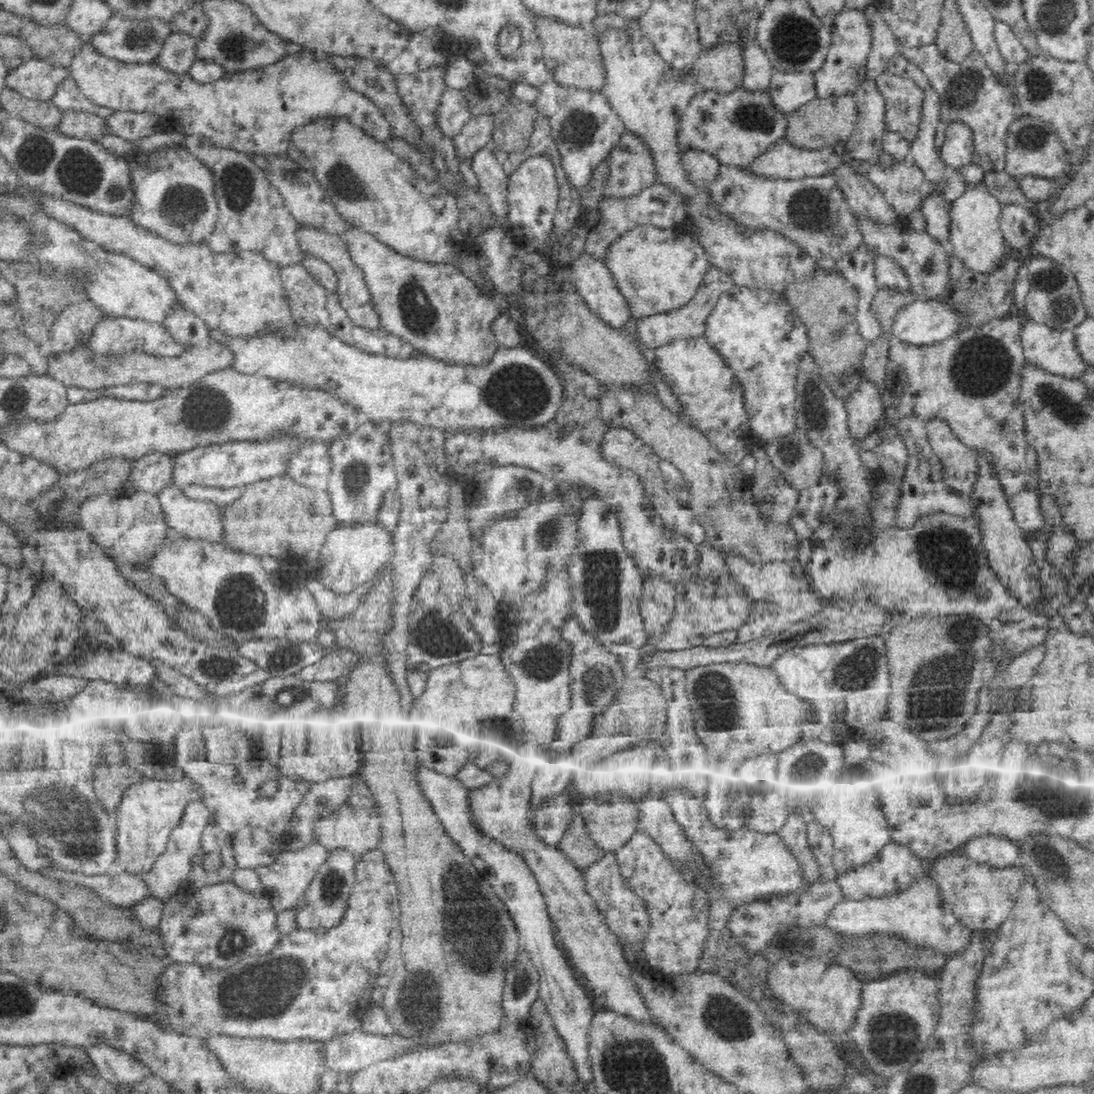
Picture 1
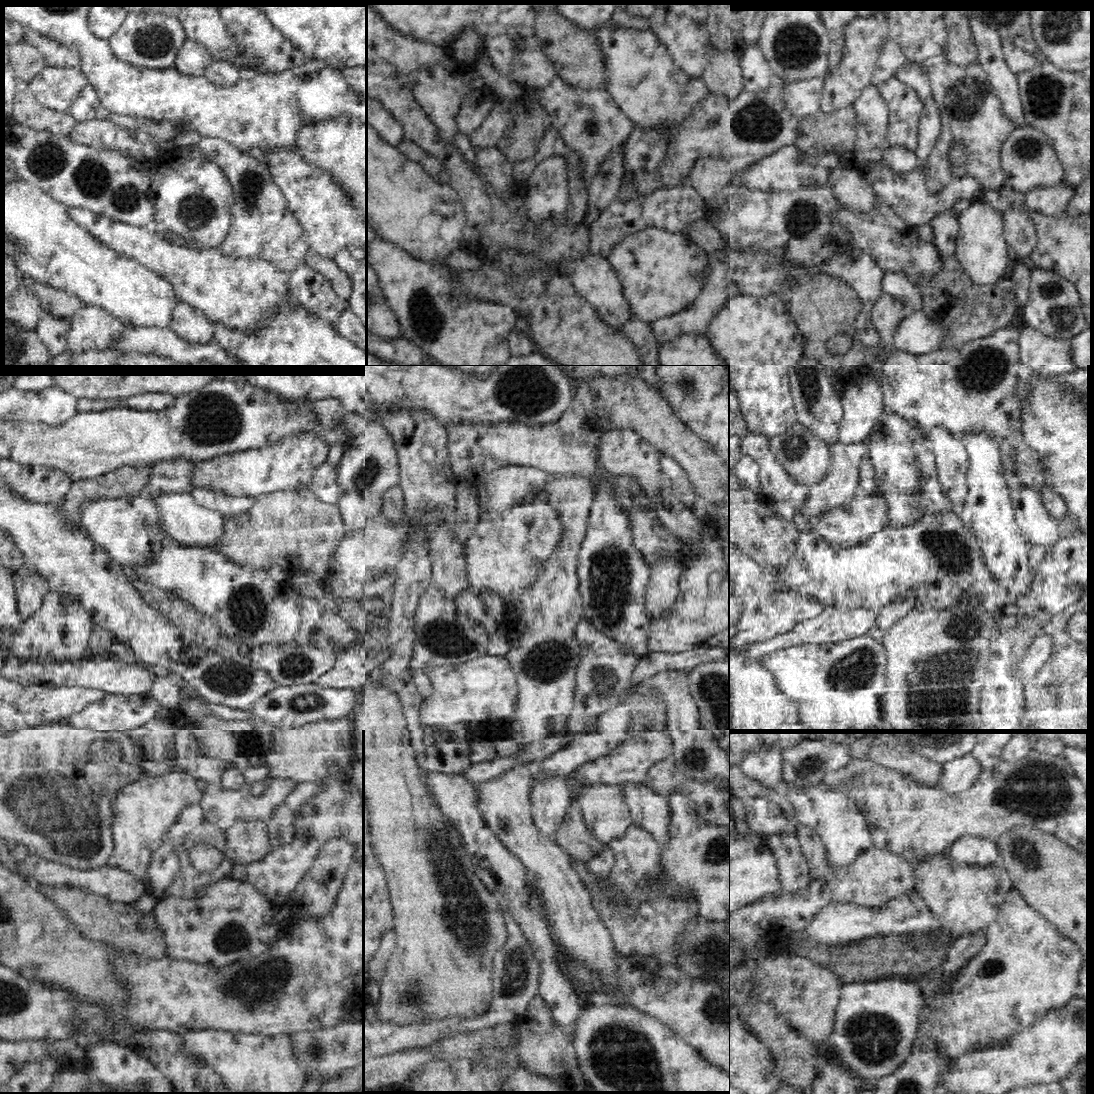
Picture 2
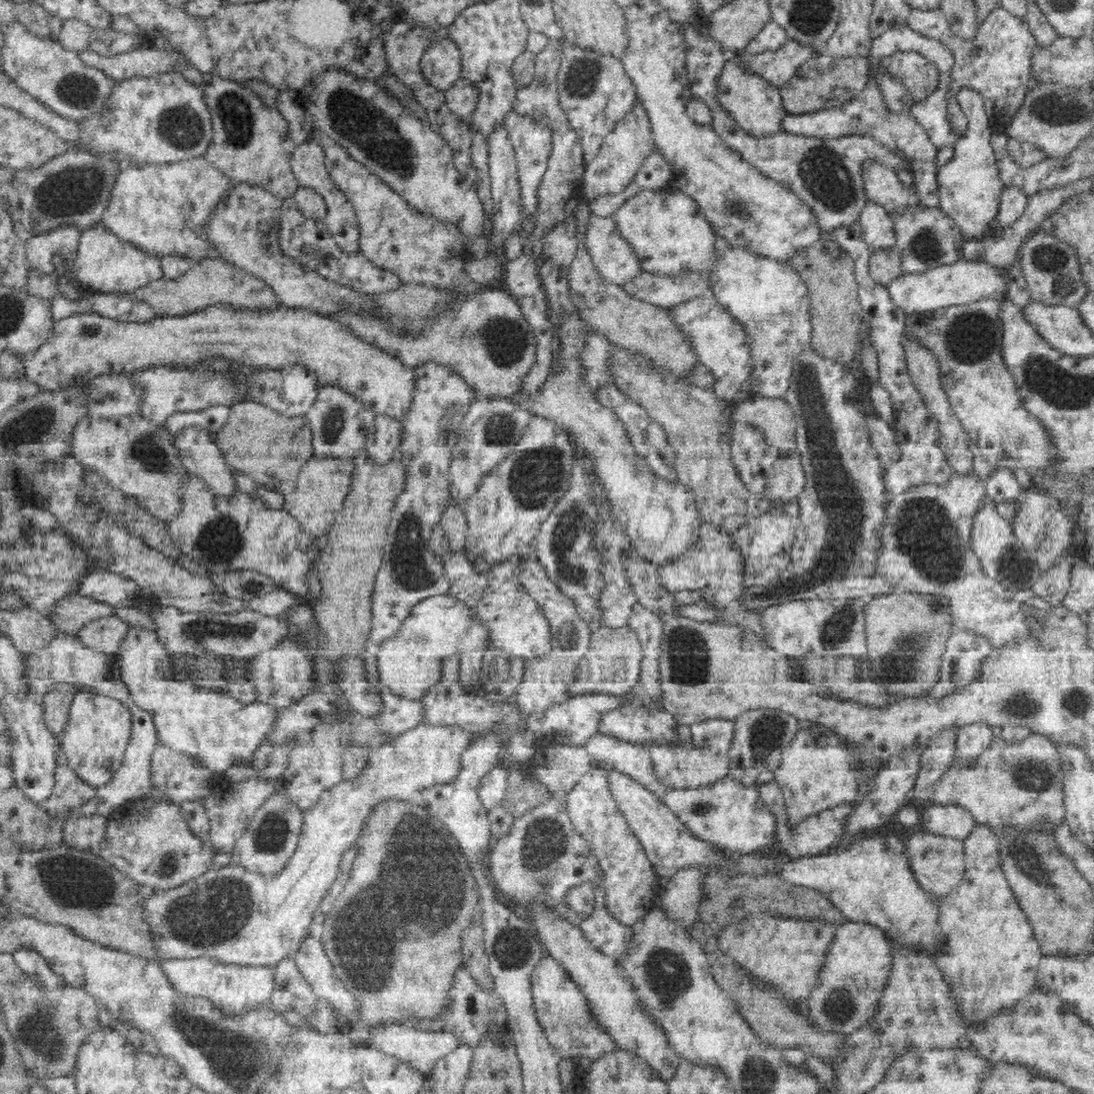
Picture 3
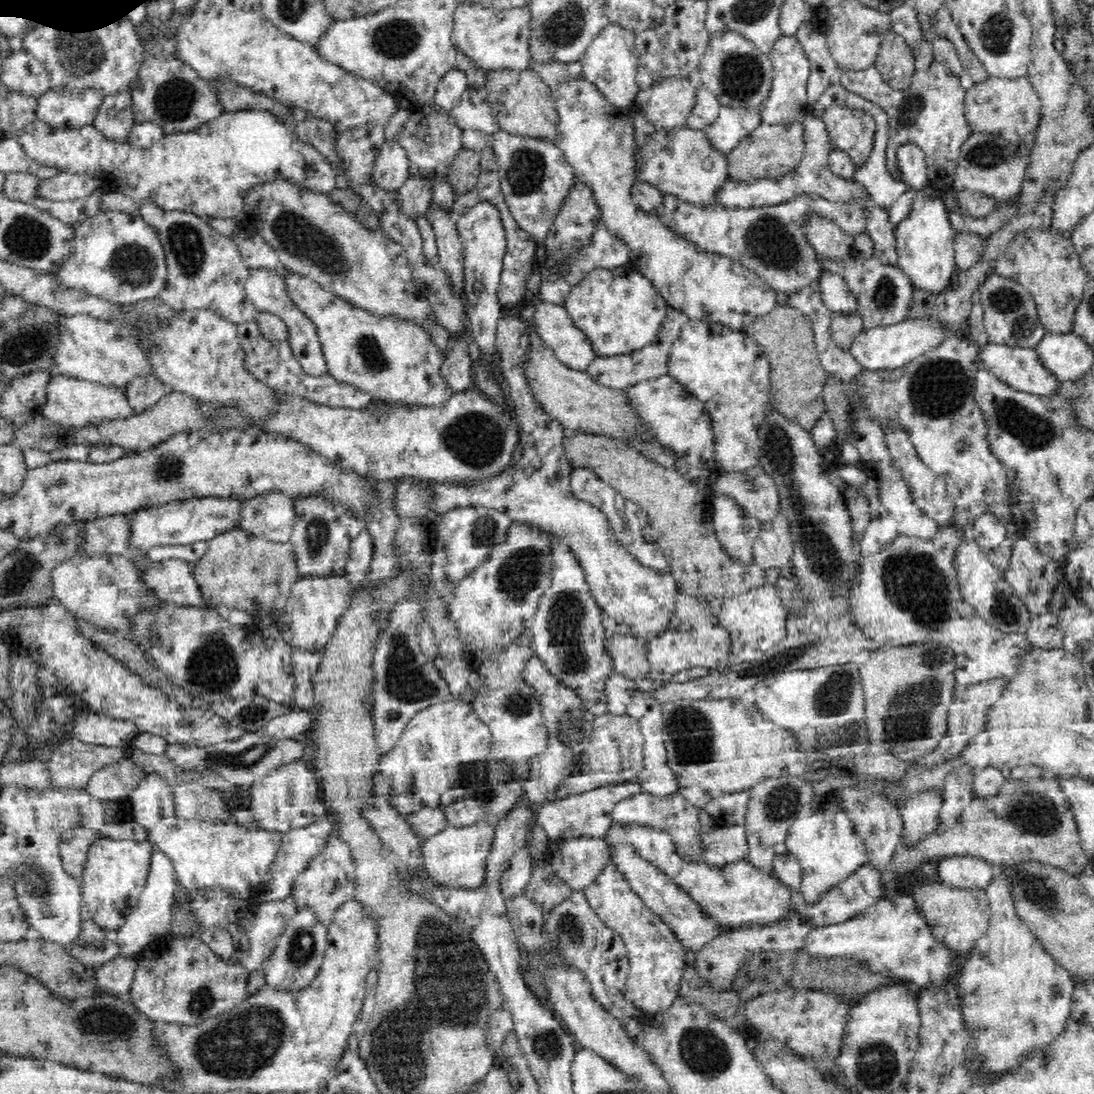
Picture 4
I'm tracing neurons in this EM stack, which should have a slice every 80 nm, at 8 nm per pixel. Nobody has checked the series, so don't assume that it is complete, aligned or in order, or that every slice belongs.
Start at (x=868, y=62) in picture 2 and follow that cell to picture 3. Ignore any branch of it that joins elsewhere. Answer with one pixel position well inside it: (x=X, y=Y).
(x=852, y=38)

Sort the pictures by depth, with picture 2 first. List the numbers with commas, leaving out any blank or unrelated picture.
2, 1, 4, 3

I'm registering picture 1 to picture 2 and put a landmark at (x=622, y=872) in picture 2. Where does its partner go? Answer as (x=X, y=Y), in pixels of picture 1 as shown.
(x=629, y=876)

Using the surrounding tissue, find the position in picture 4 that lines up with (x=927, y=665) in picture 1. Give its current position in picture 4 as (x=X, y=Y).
(x=901, y=688)

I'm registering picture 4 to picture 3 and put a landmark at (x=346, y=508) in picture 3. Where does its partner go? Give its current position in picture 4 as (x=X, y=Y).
(x=334, y=627)

